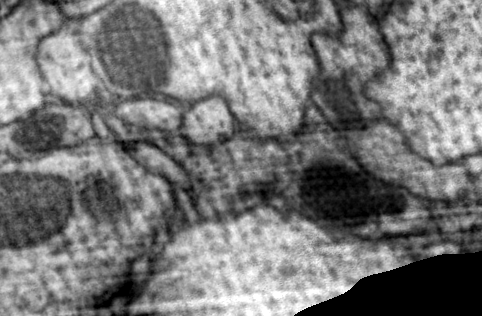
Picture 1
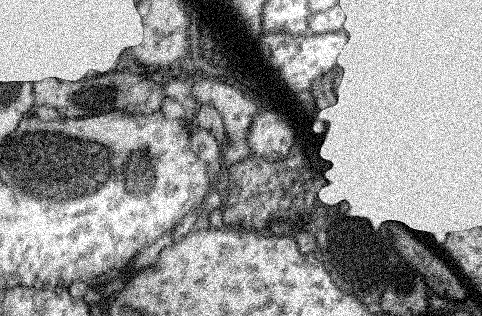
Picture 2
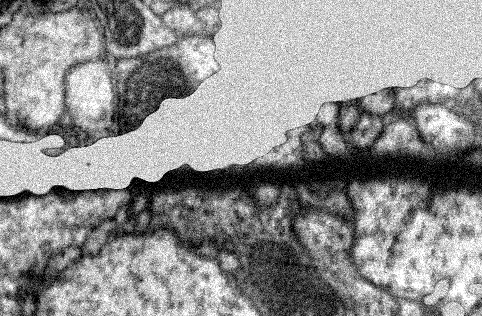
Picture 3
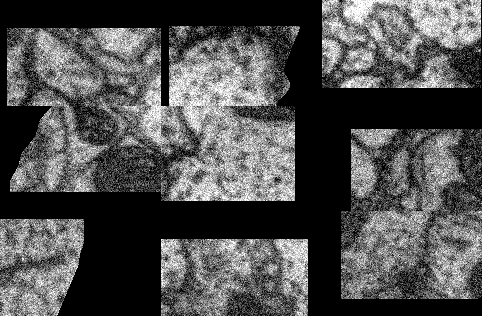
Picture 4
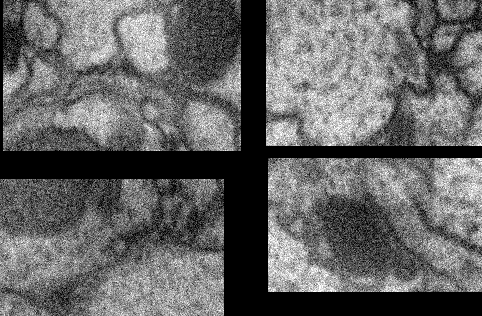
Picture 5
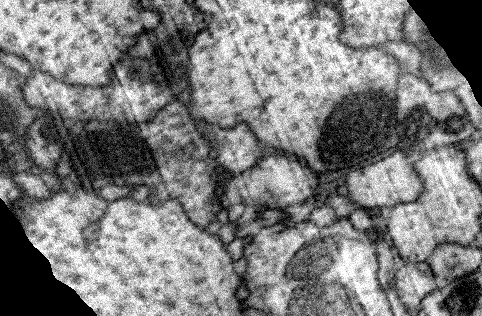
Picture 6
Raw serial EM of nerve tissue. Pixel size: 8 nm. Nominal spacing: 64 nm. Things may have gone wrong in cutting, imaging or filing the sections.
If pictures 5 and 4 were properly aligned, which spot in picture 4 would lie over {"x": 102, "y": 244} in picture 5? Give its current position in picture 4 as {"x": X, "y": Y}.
{"x": 345, "y": 290}

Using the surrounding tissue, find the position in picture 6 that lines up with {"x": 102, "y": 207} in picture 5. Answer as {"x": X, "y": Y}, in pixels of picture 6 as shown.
{"x": 284, "y": 282}

